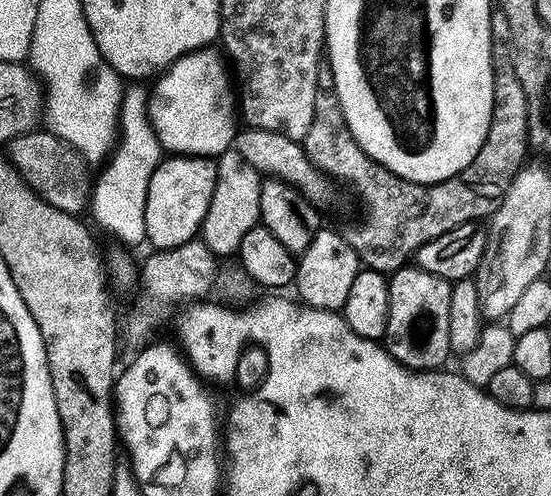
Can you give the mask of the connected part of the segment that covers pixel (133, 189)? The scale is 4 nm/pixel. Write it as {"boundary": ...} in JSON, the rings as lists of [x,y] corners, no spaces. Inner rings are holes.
{"boundary":[[[130,83],[123,91],[120,104],[120,120],[118,122],[118,142],[113,153],[102,167],[103,172],[94,181],[93,192],[90,199],[90,215],[93,214],[96,222],[109,233],[127,244],[143,242],[146,232],[146,200],[147,188],[155,168],[158,167],[163,157],[158,137],[155,136],[153,125],[149,120],[149,92],[142,87],[142,83]]]}

